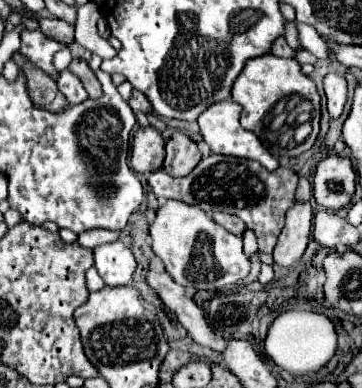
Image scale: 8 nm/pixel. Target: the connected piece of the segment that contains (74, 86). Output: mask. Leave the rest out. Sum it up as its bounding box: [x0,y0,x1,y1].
[56,69,88,105]

